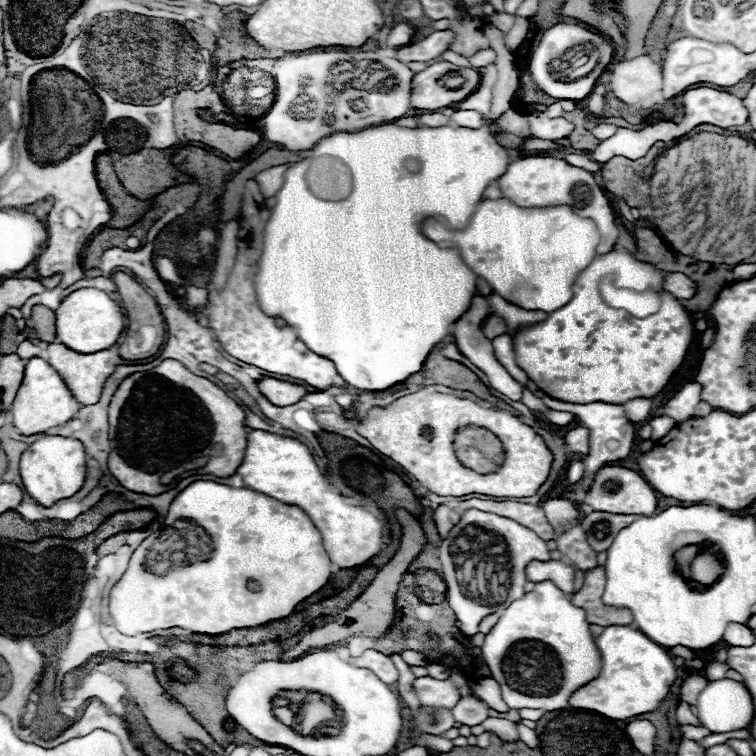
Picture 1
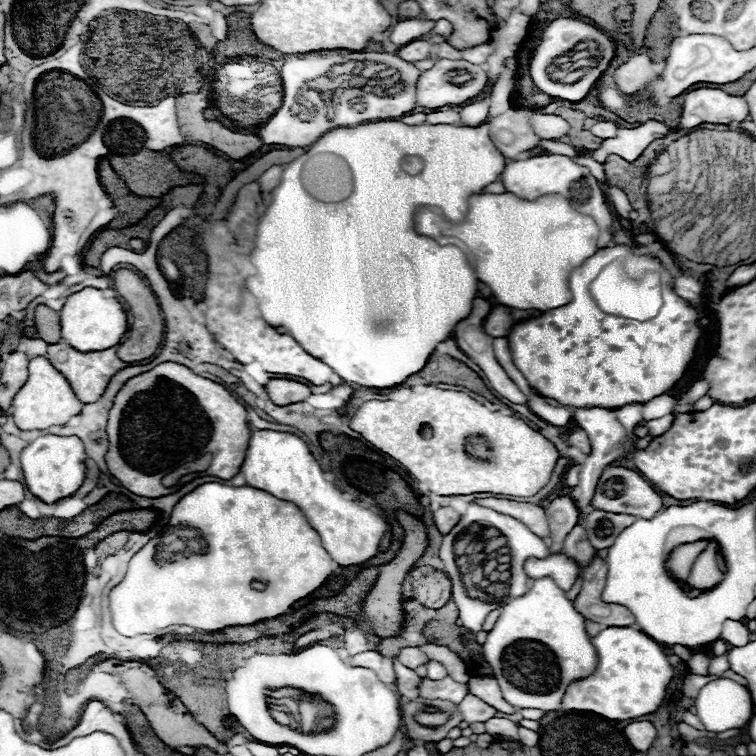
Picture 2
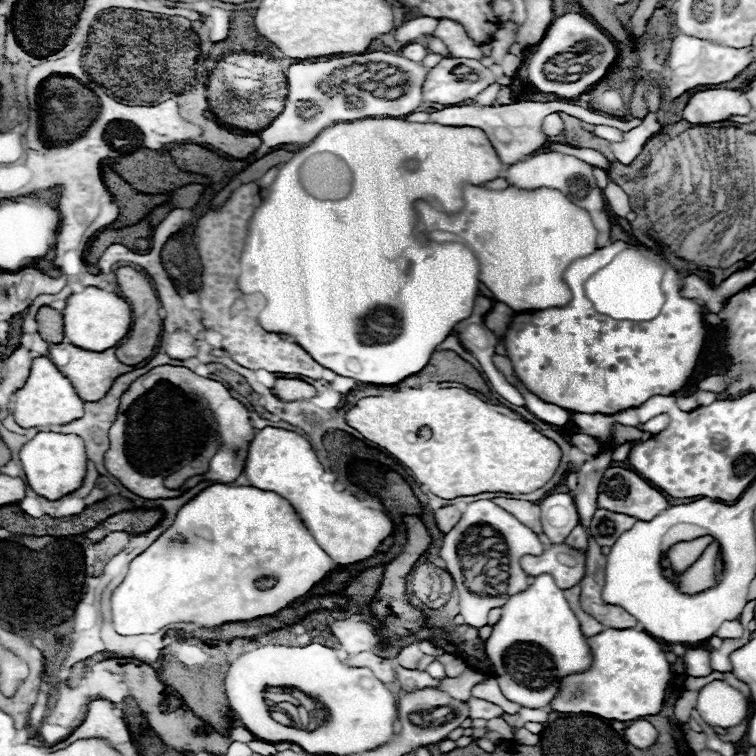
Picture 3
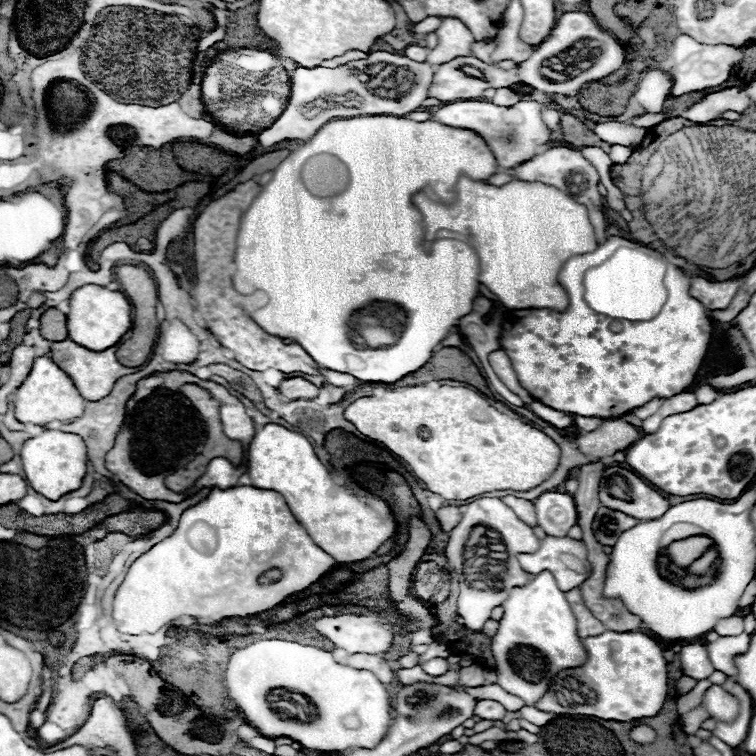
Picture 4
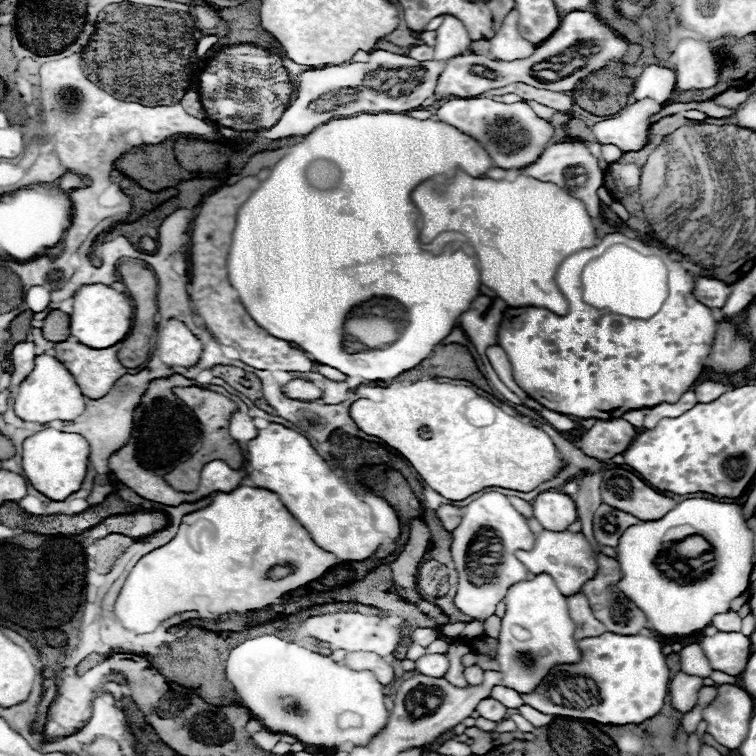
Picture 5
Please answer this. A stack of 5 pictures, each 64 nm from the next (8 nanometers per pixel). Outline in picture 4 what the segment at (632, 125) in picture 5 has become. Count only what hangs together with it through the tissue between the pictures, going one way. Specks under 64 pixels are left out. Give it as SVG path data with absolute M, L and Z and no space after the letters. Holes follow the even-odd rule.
M602 122L594 126L594 134L608 144L634 144L644 138L644 128L624 126L622 122Z

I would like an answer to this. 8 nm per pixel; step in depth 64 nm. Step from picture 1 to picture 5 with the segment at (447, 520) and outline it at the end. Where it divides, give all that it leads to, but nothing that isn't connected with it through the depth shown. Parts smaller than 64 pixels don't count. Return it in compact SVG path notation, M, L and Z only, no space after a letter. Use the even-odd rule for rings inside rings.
M446 504L446 506L440 506L440 508L436 510L436 516L440 518L440 522L442 522L444 530L452 532L452 530L454 530L454 528L460 524L462 510L460 510L460 508L456 508L456 506L450 506L450 504Z

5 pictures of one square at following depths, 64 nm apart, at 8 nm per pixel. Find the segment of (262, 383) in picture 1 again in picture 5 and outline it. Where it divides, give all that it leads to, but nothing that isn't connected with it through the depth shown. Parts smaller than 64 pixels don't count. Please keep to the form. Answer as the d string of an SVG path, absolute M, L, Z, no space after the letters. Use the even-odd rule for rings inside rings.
M296 378L284 386L284 394L288 398L294 398L294 400L316 400L322 396L322 390L310 380Z

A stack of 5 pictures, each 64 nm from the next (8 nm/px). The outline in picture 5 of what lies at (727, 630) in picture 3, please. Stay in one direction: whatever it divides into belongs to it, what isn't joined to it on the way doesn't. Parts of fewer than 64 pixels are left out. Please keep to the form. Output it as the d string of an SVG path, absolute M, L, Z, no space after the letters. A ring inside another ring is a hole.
M726 612L726 614L718 614L712 620L712 626L720 632L738 632L742 626L742 618L736 612Z

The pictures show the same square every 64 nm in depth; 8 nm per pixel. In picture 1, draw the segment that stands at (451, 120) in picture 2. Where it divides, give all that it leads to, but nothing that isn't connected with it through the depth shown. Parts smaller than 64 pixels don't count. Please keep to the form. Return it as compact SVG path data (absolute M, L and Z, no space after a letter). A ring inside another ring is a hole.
M432 112L432 114L422 114L422 116L418 118L418 124L420 124L420 126L428 126L428 128L446 126L448 122L450 122L448 116L442 116L442 114L436 114L436 112Z

